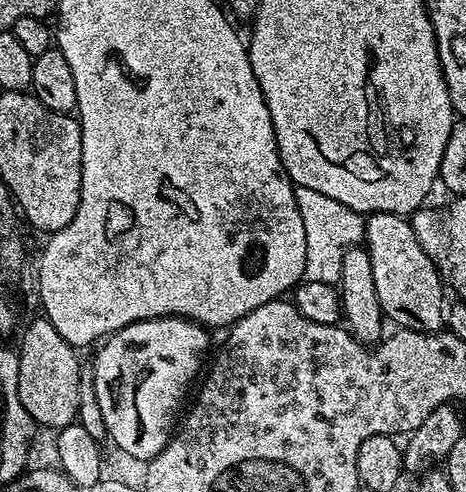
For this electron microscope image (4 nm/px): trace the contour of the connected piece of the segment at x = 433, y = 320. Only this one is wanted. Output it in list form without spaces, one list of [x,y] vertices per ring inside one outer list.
[[[372,213],[366,218],[363,241],[373,267],[377,303],[392,326],[418,333],[437,333],[445,325],[445,281],[417,239],[410,220],[397,213]]]

